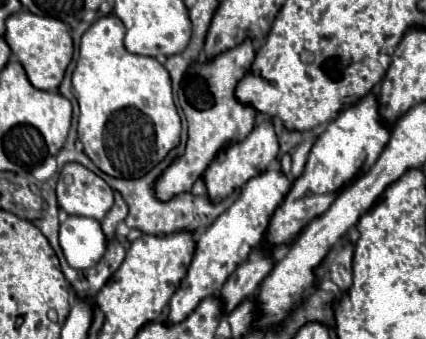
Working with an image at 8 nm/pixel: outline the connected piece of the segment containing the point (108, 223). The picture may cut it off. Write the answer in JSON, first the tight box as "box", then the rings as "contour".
{"box":[101,191,127,239],"contour":[[[115,191],[115,205],[111,207],[111,211],[109,211],[109,213],[105,215],[105,219],[101,221],[101,227],[103,227],[105,235],[107,235],[107,239],[111,239],[111,237],[115,235],[117,223],[125,221],[125,217],[127,217],[127,203],[123,201],[121,193]]]}

